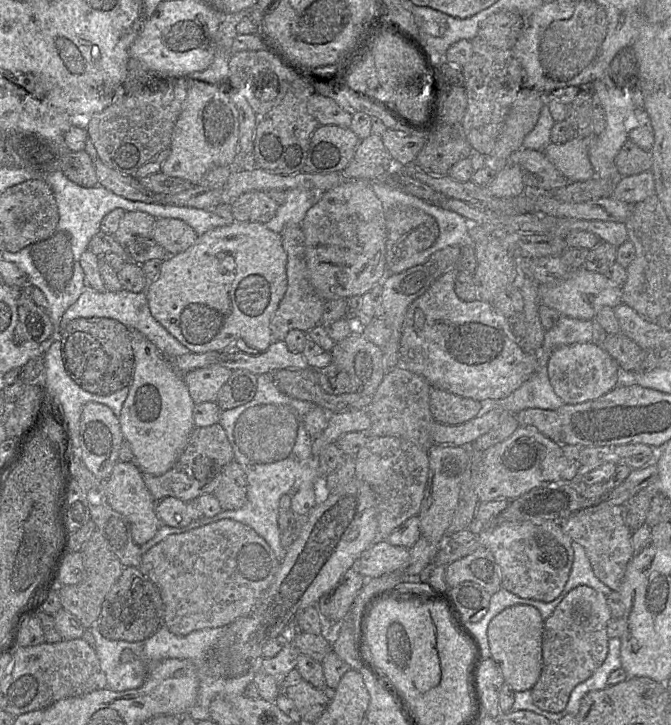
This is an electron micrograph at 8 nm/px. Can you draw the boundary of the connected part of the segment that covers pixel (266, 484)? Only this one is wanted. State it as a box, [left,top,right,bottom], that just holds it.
[140,373,320,562]

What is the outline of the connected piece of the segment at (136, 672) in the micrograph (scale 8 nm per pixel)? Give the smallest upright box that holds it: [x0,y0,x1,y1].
[86,625,224,691]

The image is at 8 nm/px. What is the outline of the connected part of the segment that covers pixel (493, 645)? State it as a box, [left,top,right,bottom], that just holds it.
[487,604,543,691]

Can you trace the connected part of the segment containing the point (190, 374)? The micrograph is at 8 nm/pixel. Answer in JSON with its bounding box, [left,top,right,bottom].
[183,365,232,404]

